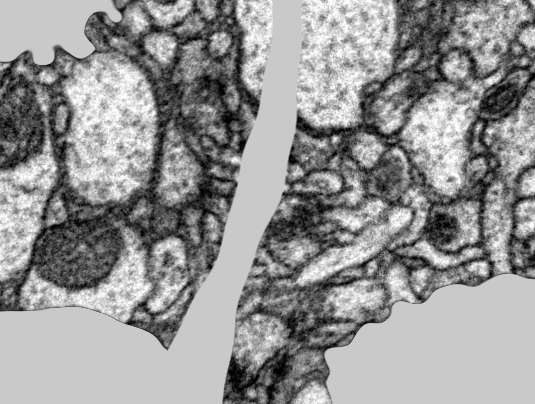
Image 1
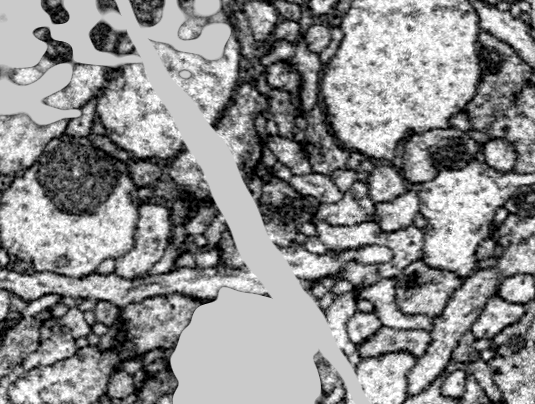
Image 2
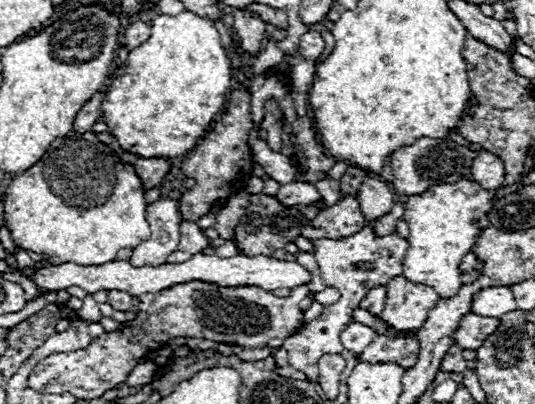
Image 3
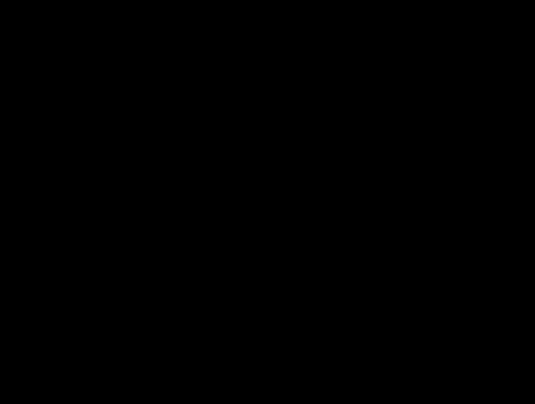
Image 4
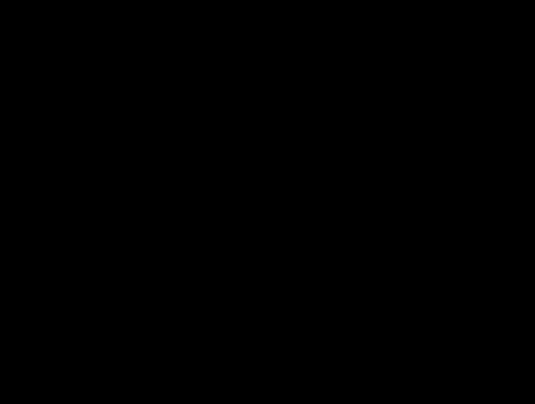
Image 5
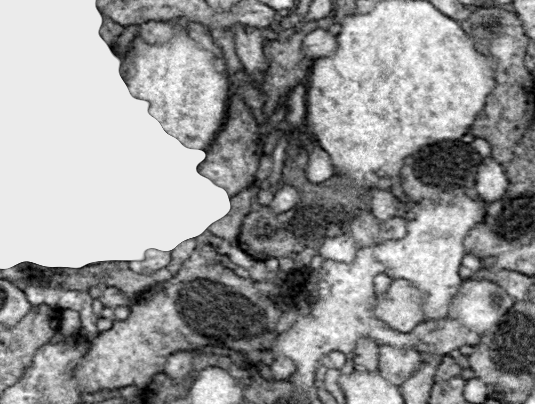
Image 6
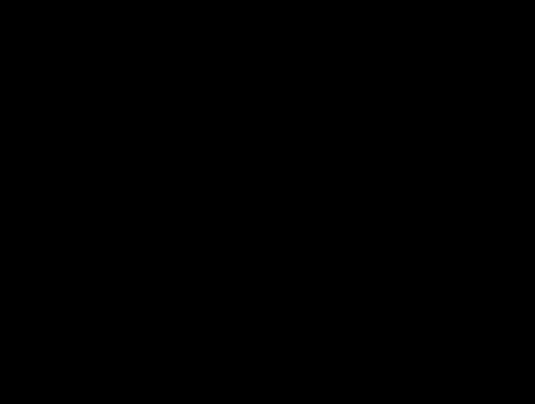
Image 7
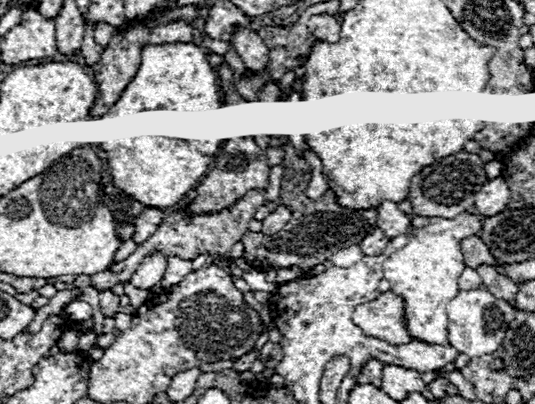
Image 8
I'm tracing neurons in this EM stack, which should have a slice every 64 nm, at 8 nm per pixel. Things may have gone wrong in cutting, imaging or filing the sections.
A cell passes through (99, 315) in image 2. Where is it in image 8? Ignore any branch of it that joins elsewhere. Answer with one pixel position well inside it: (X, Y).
(109, 305)

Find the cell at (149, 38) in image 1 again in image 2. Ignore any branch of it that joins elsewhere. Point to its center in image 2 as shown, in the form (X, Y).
(263, 18)

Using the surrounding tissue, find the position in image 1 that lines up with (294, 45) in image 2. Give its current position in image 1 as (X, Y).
(203, 59)

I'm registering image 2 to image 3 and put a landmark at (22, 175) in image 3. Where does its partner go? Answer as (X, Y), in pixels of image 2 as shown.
(14, 181)

